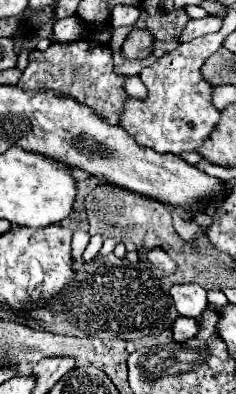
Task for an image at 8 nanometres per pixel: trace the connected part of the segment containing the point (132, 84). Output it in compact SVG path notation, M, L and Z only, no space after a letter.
M130 75L130 77L126 77L126 81L124 81L124 91L126 91L128 95L140 97L140 99L146 95L146 87L144 87L144 83L140 81L138 75Z

